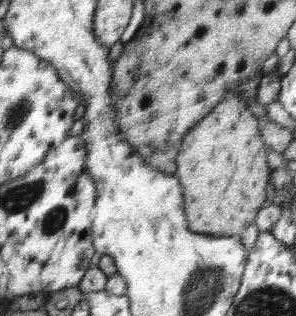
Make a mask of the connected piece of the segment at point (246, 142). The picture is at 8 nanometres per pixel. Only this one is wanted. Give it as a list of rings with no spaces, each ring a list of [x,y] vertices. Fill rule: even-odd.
[[[228,92],[225,104],[217,104],[213,112],[201,119],[201,124],[185,140],[185,147],[178,157],[177,176],[184,186],[184,194],[189,204],[190,226],[198,233],[241,236],[247,226],[253,224],[257,210],[265,202],[265,186],[269,178],[269,166],[265,162],[265,144],[259,133],[258,118],[249,112],[247,101],[238,92]]]

